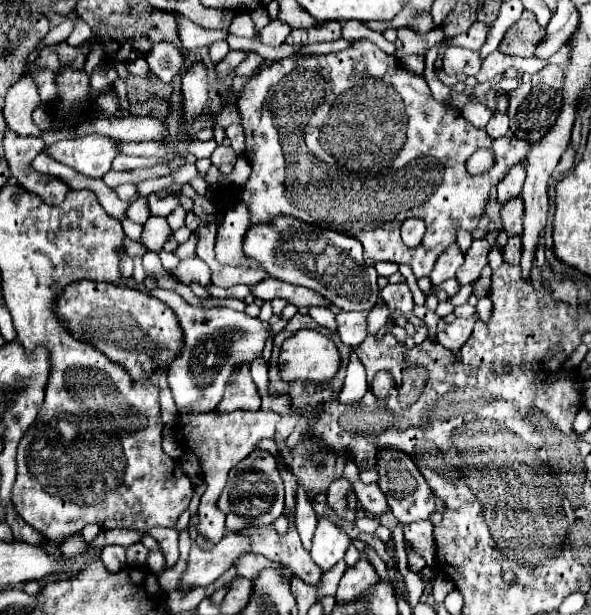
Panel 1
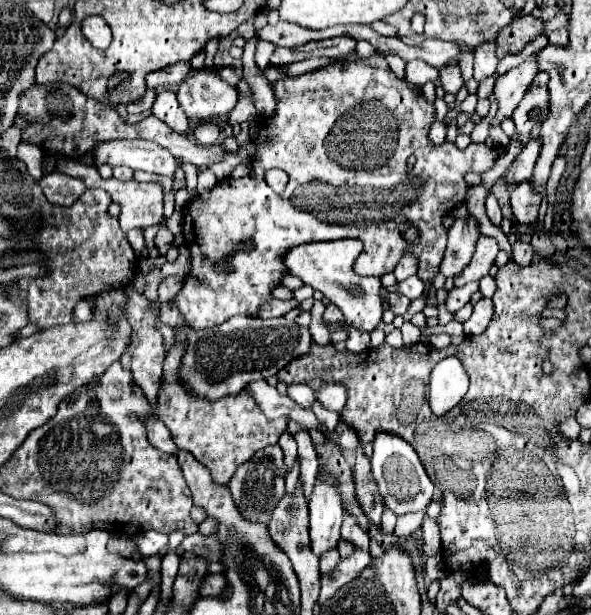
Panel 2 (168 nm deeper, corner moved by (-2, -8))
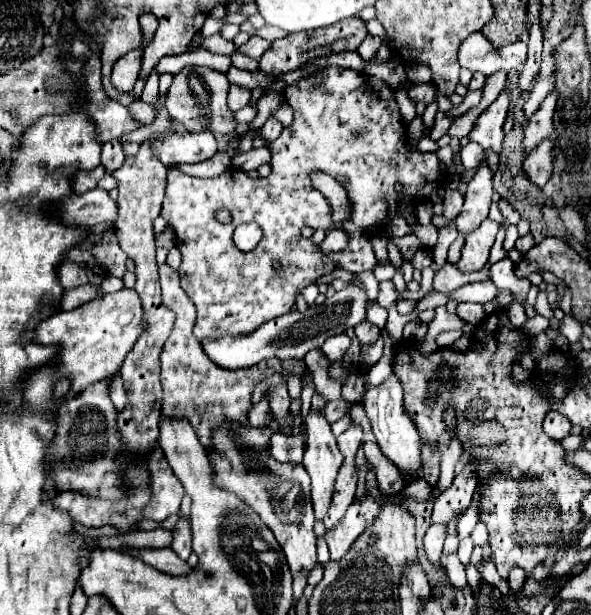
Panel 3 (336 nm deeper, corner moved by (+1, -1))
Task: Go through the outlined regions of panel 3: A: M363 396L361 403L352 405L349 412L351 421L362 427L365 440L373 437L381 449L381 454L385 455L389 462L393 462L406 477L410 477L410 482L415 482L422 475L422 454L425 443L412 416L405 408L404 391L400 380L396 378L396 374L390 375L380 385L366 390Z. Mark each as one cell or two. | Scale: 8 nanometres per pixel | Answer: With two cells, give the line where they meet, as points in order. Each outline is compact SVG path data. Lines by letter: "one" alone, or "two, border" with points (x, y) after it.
A: two, border (361, 403), (371, 425), (373, 436)

